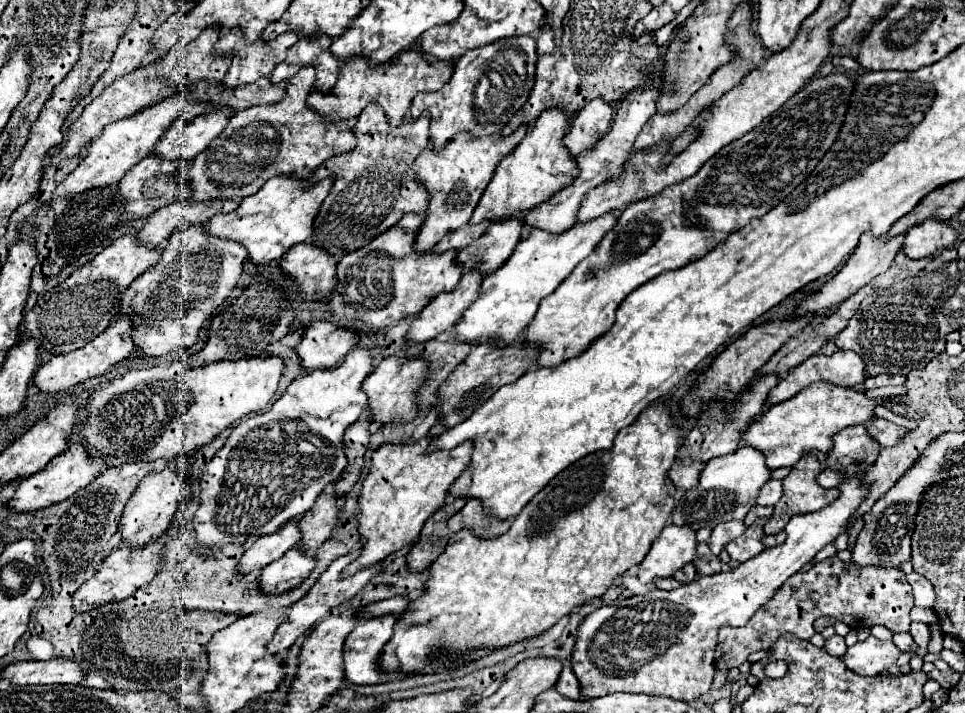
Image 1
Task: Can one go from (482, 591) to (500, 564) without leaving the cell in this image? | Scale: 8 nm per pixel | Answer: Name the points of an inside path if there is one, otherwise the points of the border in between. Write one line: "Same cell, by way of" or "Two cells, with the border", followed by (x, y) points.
Same cell, by way of (482, 578)

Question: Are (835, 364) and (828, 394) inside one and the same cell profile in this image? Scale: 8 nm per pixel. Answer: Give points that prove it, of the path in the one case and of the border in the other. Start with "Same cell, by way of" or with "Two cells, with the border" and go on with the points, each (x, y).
Two cells, with the border (764, 411), (767, 411), (775, 404), (793, 398), (793, 396), (807, 389), (815, 382), (830, 382), (835, 386), (854, 388)

